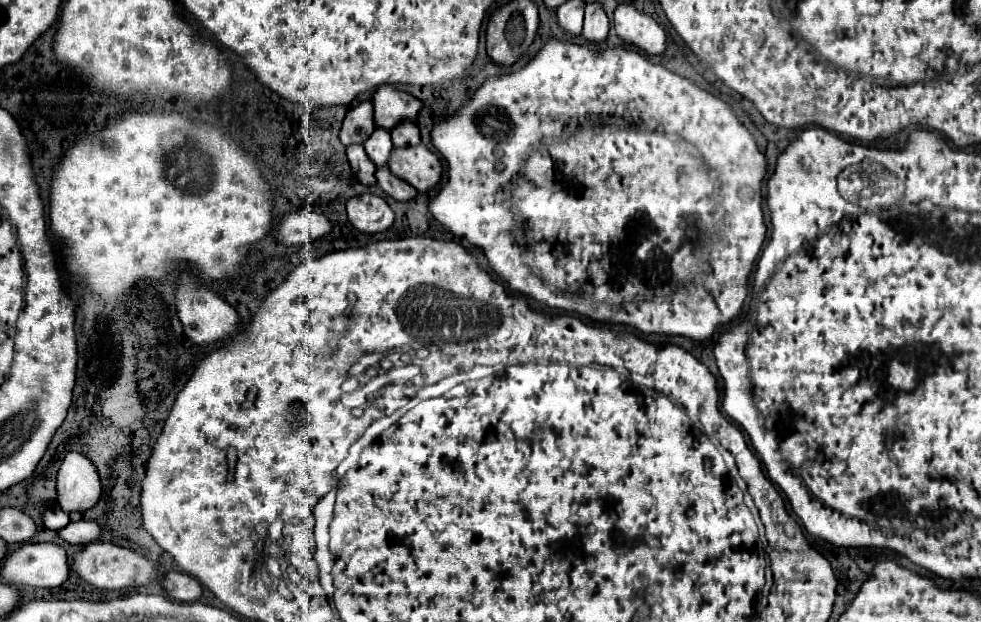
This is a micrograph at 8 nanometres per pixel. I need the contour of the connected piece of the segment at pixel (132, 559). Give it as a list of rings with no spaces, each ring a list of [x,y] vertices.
[[[94,541],[94,543],[84,545],[82,551],[74,553],[72,561],[74,561],[74,571],[78,573],[78,577],[82,581],[90,583],[92,587],[104,589],[104,591],[140,587],[140,585],[146,585],[146,583],[154,581],[156,577],[160,577],[160,573],[154,569],[154,563],[150,559],[138,555],[132,549],[124,549],[114,543],[104,543],[104,541]]]

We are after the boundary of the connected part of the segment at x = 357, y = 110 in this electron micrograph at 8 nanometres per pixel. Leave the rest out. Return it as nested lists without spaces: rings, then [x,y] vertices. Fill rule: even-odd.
[[[362,101],[346,113],[344,123],[342,123],[342,131],[340,131],[340,141],[346,147],[352,143],[364,143],[372,131],[374,131],[372,101]]]

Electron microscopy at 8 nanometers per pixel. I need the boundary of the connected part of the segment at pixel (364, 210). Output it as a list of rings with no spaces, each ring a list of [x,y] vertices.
[[[364,193],[346,201],[348,221],[362,233],[378,233],[394,223],[394,213],[388,203],[372,193]]]

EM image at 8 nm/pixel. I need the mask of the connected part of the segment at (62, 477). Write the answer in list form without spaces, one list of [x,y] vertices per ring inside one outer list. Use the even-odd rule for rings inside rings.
[[[76,451],[66,453],[58,471],[58,505],[66,511],[92,509],[102,495],[102,485],[92,461]]]

